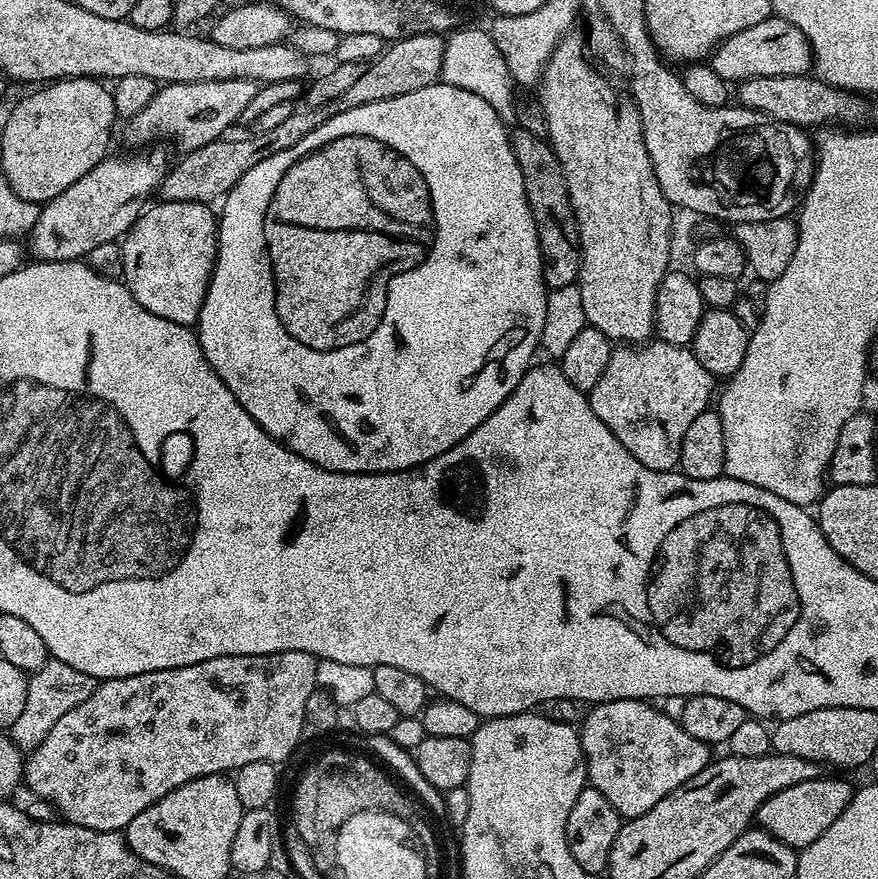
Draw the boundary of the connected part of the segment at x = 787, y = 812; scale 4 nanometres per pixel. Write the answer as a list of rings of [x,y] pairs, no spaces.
[[[821,774],[810,782],[798,782],[798,786],[786,786],[786,790],[778,790],[756,812],[755,823],[774,838],[778,838],[784,845],[793,850],[810,846],[822,830],[827,830],[834,818],[846,810],[852,801],[853,785],[844,780],[834,780],[828,774]]]

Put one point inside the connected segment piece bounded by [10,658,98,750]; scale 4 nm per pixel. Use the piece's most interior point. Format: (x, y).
(53, 690)

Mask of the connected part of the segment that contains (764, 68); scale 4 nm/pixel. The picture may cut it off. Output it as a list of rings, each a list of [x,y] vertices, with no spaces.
[[[773,14],[758,22],[758,26],[738,30],[738,34],[723,40],[710,57],[710,67],[714,74],[729,82],[749,80],[755,76],[802,76],[812,68],[812,47],[798,26]]]

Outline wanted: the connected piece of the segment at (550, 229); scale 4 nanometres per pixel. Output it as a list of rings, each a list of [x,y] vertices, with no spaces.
[[[520,128],[511,133],[510,139],[518,170],[522,172],[522,182],[526,186],[534,226],[538,230],[538,246],[544,259],[544,283],[549,289],[576,284],[580,279],[580,235],[562,166],[543,135],[535,136],[530,129]]]

